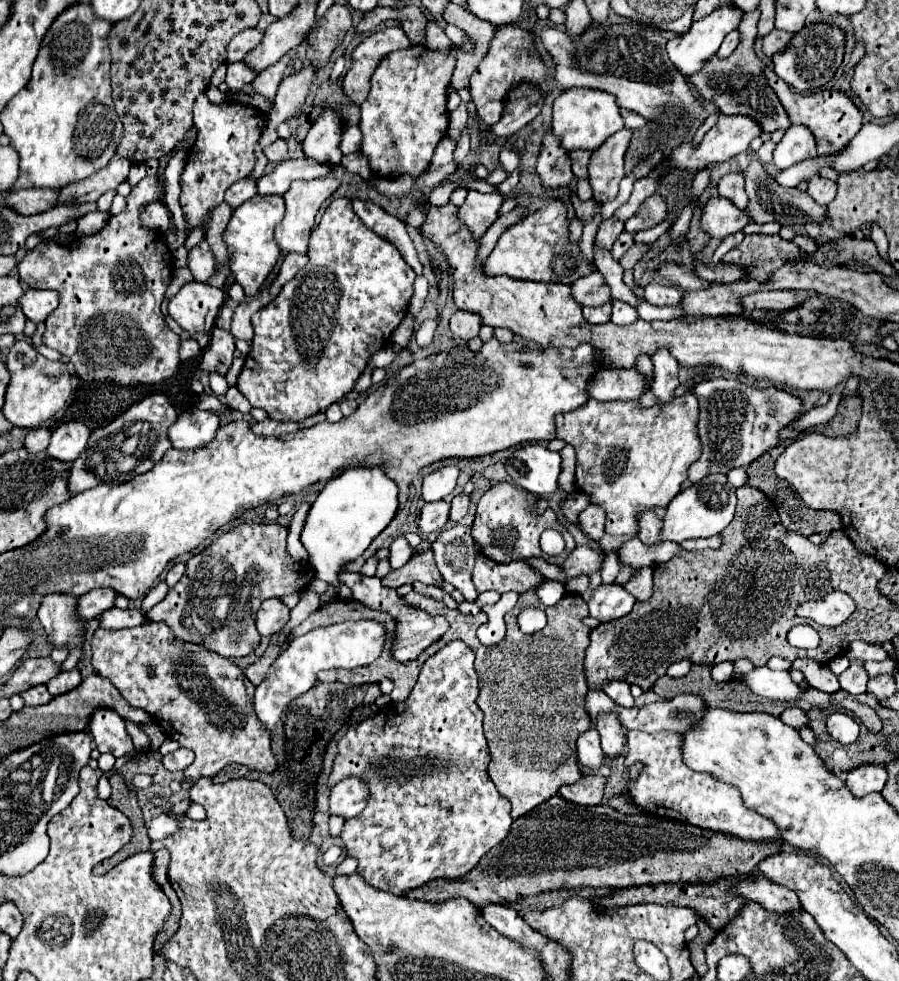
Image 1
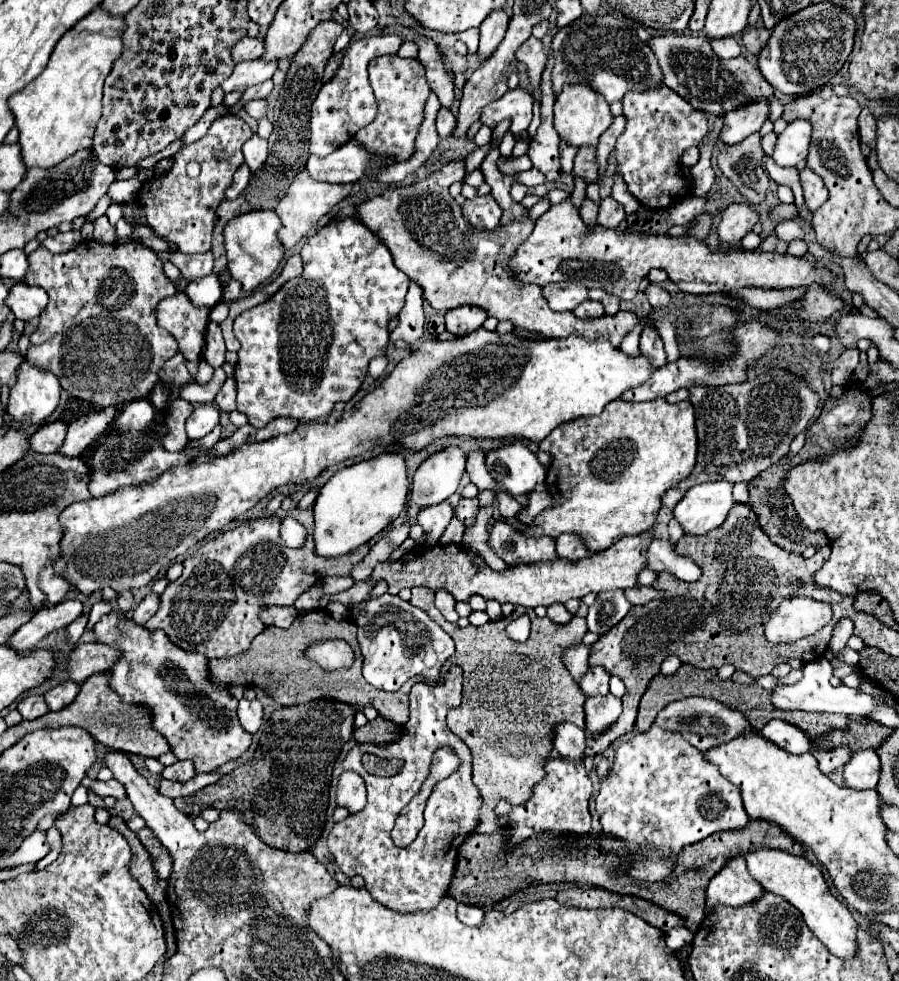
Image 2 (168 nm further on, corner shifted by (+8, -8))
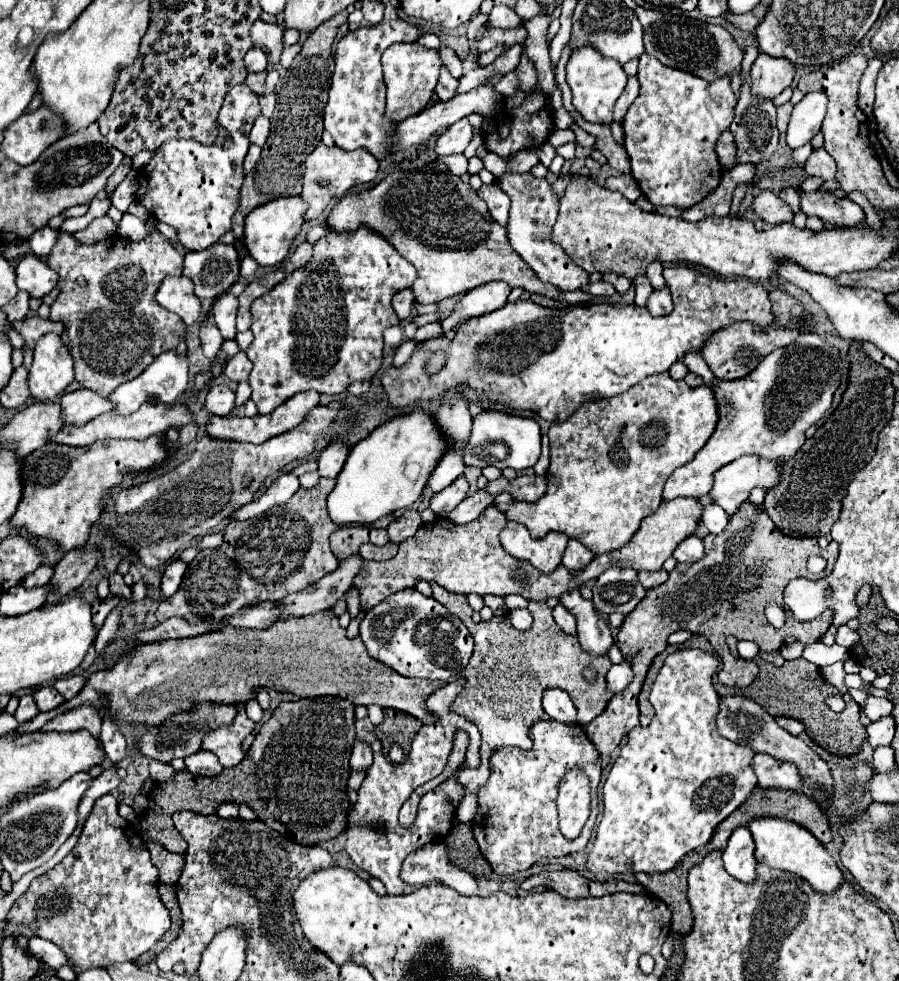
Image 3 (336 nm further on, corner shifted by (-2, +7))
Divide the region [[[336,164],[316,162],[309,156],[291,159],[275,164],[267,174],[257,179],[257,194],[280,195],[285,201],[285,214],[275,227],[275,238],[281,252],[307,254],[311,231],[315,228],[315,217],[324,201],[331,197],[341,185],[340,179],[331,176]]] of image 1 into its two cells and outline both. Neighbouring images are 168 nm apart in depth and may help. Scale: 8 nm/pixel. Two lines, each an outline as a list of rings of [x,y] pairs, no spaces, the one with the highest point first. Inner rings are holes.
[[[309,156],[291,159],[275,164],[267,174],[257,179],[257,194],[280,195],[290,190],[291,183],[297,180],[323,179],[331,176],[336,164],[330,162],[316,162]]]
[[[326,176],[323,179],[297,180],[291,183],[290,190],[284,192],[285,214],[275,227],[275,238],[281,252],[307,254],[311,231],[315,228],[315,217],[324,201],[331,197],[341,185],[340,179]]]

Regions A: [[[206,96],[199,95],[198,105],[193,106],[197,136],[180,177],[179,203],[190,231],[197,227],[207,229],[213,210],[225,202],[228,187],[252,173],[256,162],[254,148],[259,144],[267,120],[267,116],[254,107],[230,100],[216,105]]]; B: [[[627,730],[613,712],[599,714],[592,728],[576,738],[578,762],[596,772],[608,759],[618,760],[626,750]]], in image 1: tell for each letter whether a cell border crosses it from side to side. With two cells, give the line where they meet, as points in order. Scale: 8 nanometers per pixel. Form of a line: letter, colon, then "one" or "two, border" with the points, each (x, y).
A: one
B: two, border (593, 726), (599, 736), (599, 744), (606, 760)

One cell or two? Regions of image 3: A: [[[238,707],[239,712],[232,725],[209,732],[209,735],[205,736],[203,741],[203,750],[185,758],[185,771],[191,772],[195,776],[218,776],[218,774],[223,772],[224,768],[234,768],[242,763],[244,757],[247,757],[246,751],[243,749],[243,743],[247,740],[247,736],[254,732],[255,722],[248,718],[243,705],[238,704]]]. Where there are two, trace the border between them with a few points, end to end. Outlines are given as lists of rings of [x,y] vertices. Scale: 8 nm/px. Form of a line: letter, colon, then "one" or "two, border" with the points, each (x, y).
A: two, border (203, 749), (211, 751), (224, 767)

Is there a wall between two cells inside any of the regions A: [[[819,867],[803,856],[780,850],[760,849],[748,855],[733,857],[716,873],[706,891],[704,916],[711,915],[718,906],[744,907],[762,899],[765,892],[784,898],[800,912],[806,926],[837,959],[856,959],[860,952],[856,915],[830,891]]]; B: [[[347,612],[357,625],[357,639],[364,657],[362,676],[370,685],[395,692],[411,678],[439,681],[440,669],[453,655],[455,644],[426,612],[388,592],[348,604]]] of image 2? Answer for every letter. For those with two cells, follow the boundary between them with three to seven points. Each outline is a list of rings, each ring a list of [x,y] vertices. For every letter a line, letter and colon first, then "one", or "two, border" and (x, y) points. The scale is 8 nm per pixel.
A: two, border (745, 856), (744, 860), (748, 872), (765, 891)
B: one

